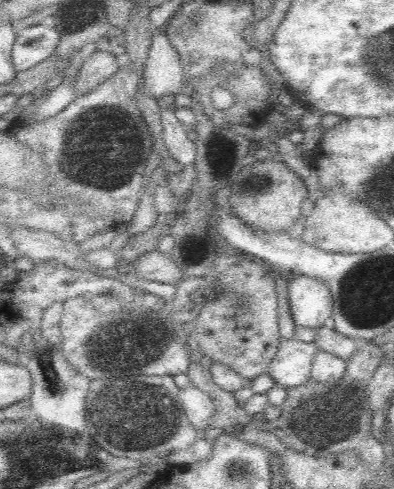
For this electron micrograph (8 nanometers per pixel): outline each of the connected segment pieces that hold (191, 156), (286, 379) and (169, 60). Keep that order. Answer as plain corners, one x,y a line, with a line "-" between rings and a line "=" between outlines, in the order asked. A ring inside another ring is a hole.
162,108
160,120
162,120
162,148
168,150
168,156
178,162
180,166
190,166
196,162
196,142
190,140
190,130
184,128
176,120
176,108
=
294,336
282,340
278,354
270,362
268,374
280,388
296,388
310,380
312,360
320,348
308,336
=
156,28
152,36
152,46
144,64
144,80
146,80
146,96
148,98
164,98
178,96
184,88
184,64
180,54
172,46
170,38
162,28

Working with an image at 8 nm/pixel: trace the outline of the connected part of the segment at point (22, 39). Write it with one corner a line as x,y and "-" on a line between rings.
38,24
30,28
18,28
18,38
12,48
12,62
16,72
30,70
48,60
60,44
60,32
54,24

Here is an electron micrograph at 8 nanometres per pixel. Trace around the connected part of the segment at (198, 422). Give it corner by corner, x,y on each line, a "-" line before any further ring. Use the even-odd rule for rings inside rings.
194,384
186,386
178,394
178,406
184,410
184,414
190,418
196,430
202,430
208,426
214,414
214,402
208,394
198,390

